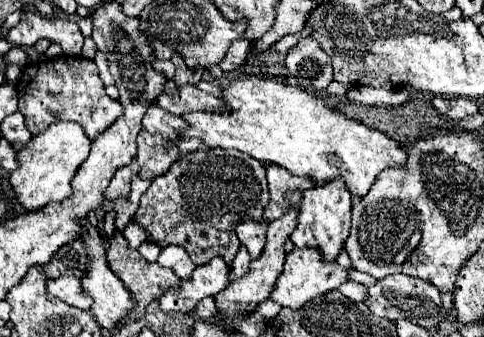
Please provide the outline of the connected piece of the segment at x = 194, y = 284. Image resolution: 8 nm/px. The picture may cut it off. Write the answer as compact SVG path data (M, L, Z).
M215 257L203 267L197 267L189 281L183 281L183 285L179 285L177 289L169 289L167 293L163 293L163 299L159 299L161 311L191 313L201 299L215 297L229 285L229 273L231 269L223 257Z

